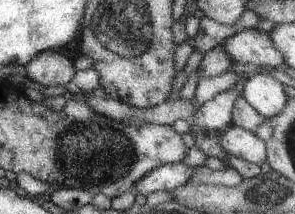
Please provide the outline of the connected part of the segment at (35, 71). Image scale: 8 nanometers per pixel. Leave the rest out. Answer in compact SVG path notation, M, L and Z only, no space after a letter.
M80 36L61 46L58 50L48 49L37 54L26 66L28 82L41 86L60 86L68 84L76 74L71 50L81 51Z

